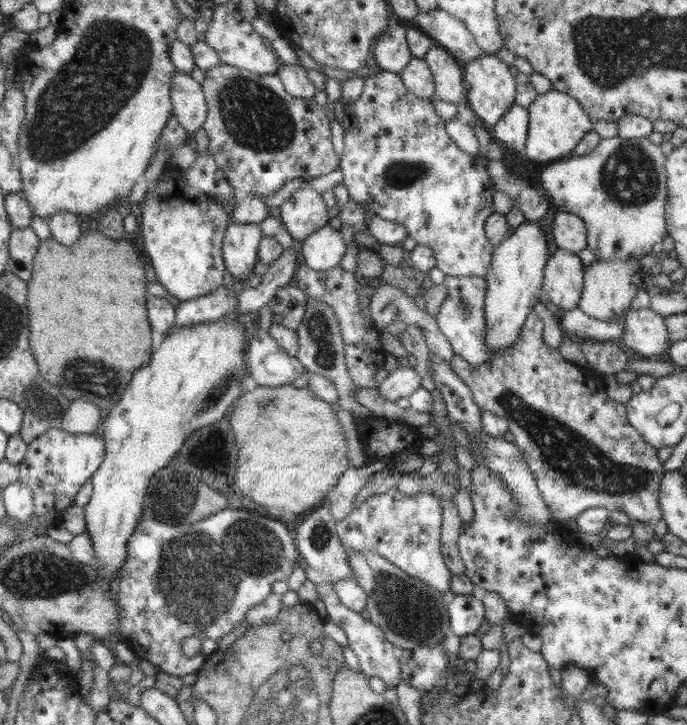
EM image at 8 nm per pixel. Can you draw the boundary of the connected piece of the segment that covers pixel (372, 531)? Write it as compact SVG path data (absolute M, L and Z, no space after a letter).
M392 489L366 498L360 508L338 522L336 535L347 554L376 551L408 576L425 582L449 598L452 574L442 554L441 522L442 505L438 498L421 492L408 496Z

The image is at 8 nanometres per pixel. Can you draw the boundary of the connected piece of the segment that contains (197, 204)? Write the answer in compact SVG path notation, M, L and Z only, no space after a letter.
M169 163L158 179L158 185L150 193L146 192L142 206L142 223L140 226L144 248L150 258L150 264L160 282L170 295L181 302L194 300L200 296L211 294L223 285L225 263L222 245L225 230L230 223L229 214L209 195L190 186L185 181L183 171L175 164Z

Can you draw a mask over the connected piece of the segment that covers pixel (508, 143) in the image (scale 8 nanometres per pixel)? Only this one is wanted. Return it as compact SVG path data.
M514 103L489 132L497 144L522 151L527 141L529 120L528 109Z

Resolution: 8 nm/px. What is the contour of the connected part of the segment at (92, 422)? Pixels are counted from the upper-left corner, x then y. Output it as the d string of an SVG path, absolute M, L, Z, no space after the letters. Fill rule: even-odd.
M72 400L69 409L63 416L62 422L59 424L59 428L64 432L69 432L70 434L93 434L96 430L98 424L104 419L100 415L101 407L92 404L91 402L86 402L85 400Z

